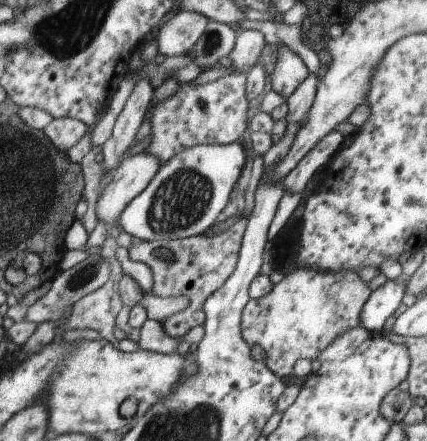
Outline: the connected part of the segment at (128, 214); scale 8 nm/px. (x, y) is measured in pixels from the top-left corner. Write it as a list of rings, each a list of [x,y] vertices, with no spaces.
[[[233,143],[225,146],[219,144],[201,144],[193,148],[185,148],[171,160],[160,166],[147,188],[136,198],[133,198],[123,214],[119,216],[120,228],[131,237],[141,240],[177,240],[189,239],[202,235],[215,225],[215,221],[227,206],[233,186],[243,173],[247,158],[240,144]]]

